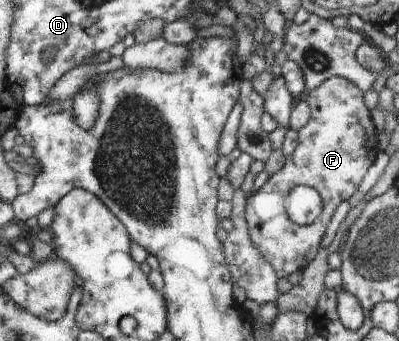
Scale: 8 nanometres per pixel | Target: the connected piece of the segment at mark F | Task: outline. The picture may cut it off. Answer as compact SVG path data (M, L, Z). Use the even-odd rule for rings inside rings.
M333 76L323 81L319 87L307 90L304 98L310 107L310 118L298 131L298 143L294 152L286 158L283 167L277 173L270 175L270 178L246 199L244 218L249 237L263 259L271 264L278 279L289 277L296 269L303 270L315 259L333 212L343 201L351 199L353 193L357 193L361 179L367 173L367 169L375 163L378 152L382 150L382 141L376 133L370 110L363 102L363 92L354 83L344 77ZM297 186L316 189L323 200L320 217L308 226L293 225L286 214L284 201L287 194Z

